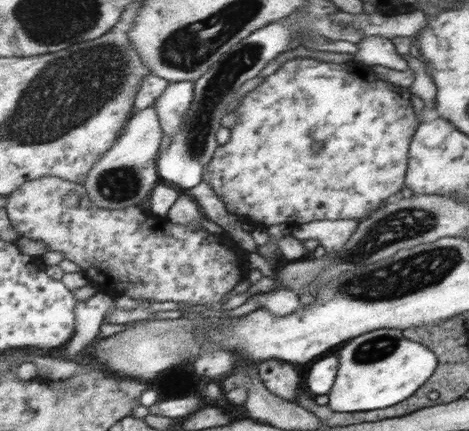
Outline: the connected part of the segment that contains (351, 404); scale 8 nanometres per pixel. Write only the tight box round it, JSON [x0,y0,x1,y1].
[329,328,438,412]

